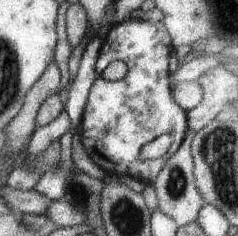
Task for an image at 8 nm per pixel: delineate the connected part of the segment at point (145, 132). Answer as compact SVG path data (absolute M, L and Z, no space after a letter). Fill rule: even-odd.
M127 18L106 28L102 34L94 69L99 73L111 61L119 60L125 63L127 72L115 82L106 81L100 74L94 79L79 124L85 152L107 174L150 182L182 142L188 117L171 97L167 70L171 50L171 37L161 21ZM162 133L173 137L167 153L156 159L137 159L141 147Z

